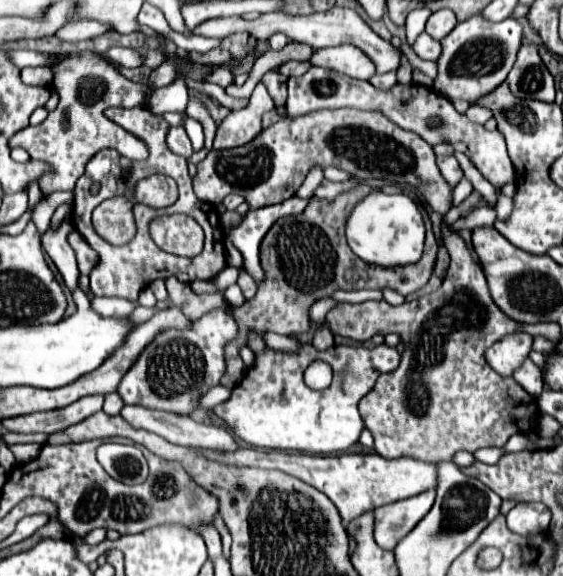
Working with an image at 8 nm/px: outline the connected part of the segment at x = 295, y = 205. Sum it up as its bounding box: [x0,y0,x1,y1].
[229,196,309,284]

